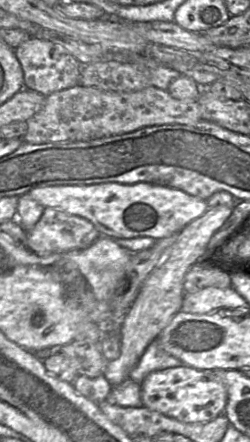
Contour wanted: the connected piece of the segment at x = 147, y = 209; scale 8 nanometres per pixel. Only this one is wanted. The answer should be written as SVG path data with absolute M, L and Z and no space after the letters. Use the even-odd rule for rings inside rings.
M139 182L135 184L101 183L92 185L53 185L35 188L27 193L42 206L62 210L90 221L102 236L109 238L151 237L155 240L179 233L186 225L202 216L208 209L207 201L181 190Z

